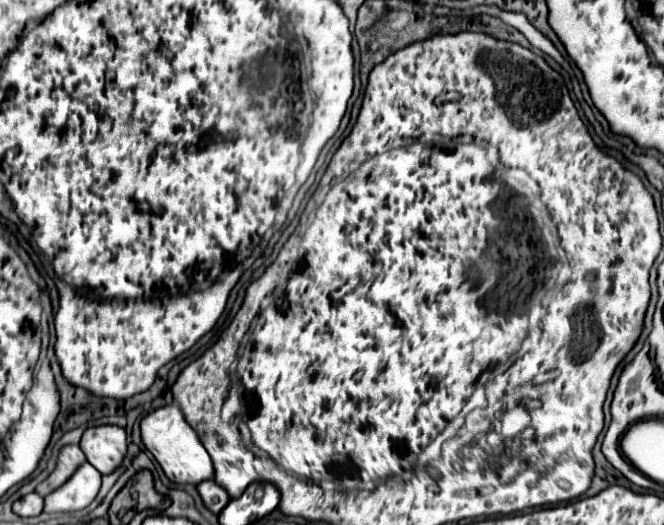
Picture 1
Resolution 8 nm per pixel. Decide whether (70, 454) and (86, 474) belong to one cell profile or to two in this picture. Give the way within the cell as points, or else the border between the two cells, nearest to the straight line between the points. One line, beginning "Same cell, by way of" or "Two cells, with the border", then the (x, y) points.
Two cells, with the border (44, 498), (61, 487), (86, 462)

